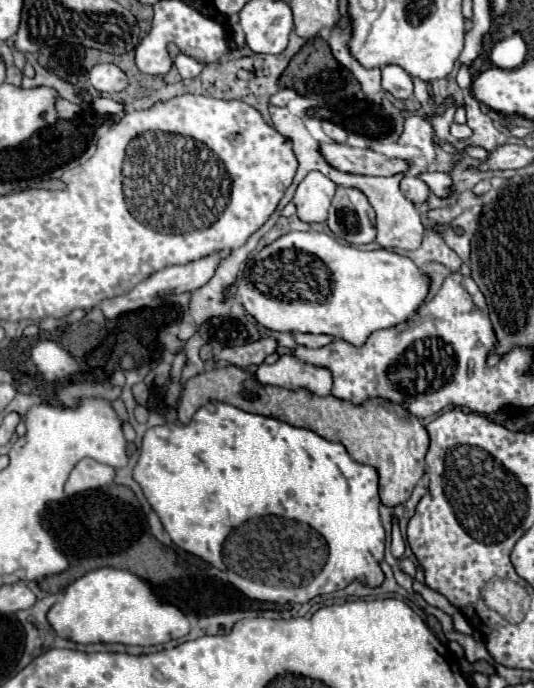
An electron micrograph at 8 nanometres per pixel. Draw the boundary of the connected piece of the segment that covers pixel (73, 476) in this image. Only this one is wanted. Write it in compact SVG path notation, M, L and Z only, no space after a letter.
M83 458L75 464L75 468L69 474L69 480L65 484L65 494L73 496L77 492L83 490L93 490L93 488L101 488L113 482L115 470L107 464L101 464L93 458Z

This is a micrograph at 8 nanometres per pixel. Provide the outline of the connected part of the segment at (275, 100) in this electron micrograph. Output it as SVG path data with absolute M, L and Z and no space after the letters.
M279 90L277 94L273 94L271 104L273 106L287 106L287 102L293 100L293 98L297 98L297 92L293 92L293 90Z

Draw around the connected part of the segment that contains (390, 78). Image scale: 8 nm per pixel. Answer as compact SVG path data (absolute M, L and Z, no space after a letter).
M389 64L381 68L383 72L383 90L391 92L395 98L409 98L413 94L413 78L401 66Z

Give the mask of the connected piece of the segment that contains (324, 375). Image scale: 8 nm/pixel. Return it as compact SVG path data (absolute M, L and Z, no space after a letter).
M293 354L281 356L275 364L261 364L255 372L261 384L283 386L289 390L305 388L317 396L329 396L333 388L333 374L329 368L313 366Z

